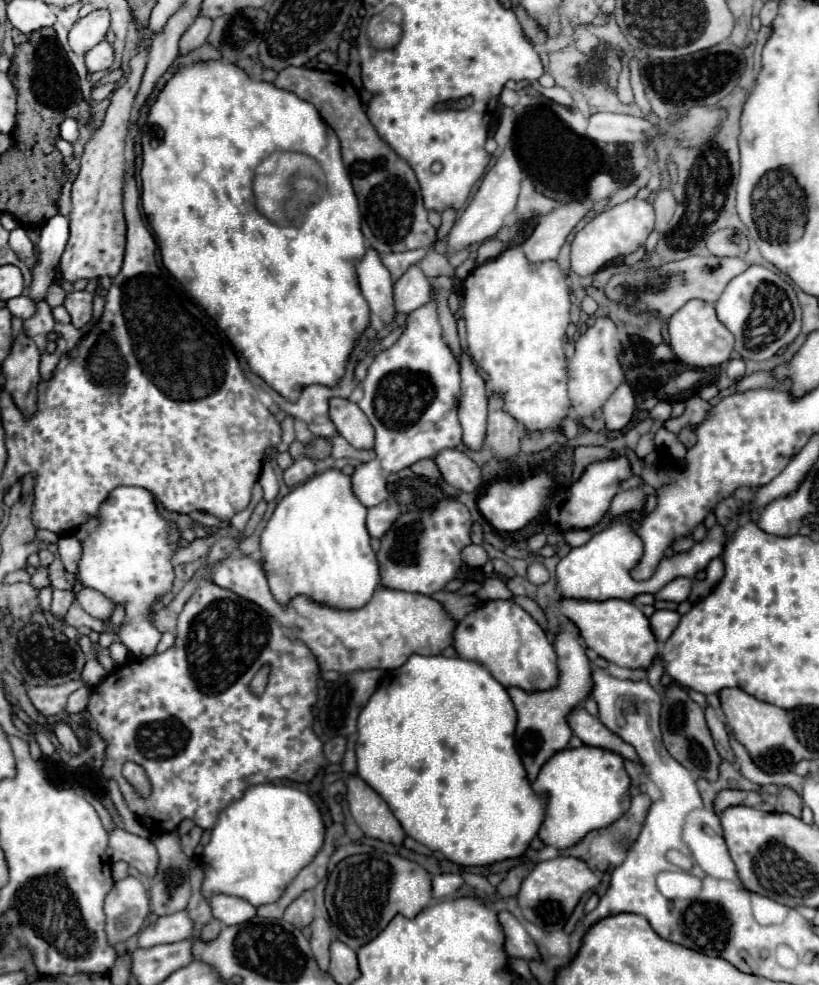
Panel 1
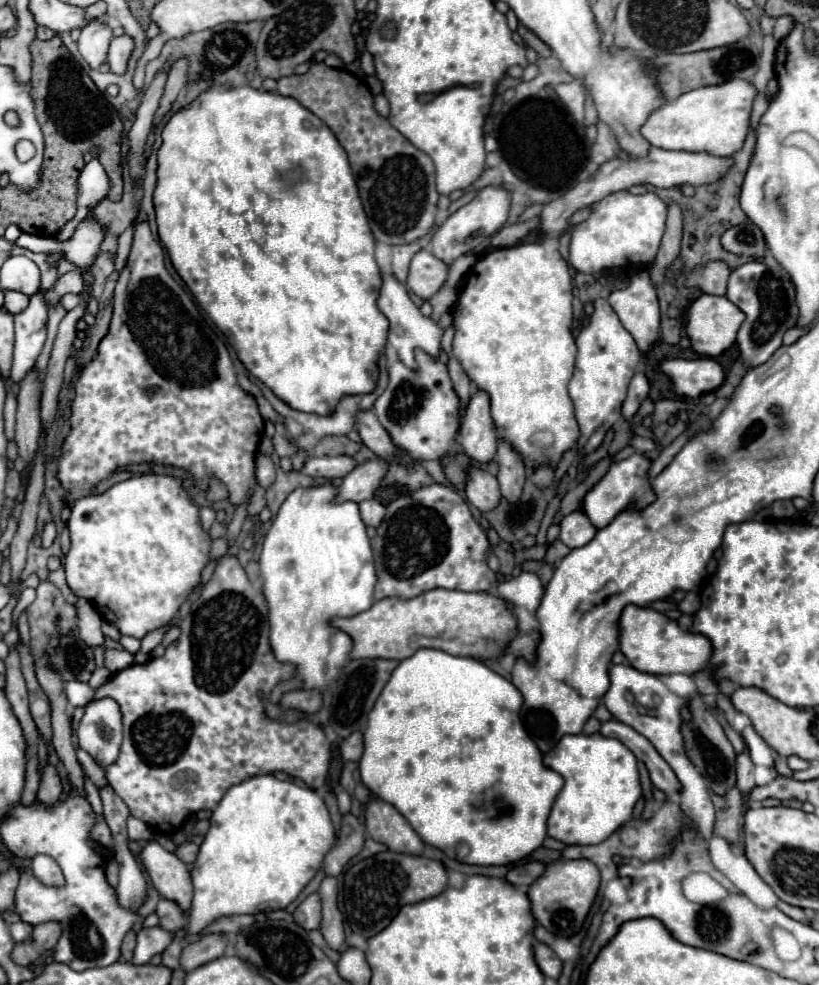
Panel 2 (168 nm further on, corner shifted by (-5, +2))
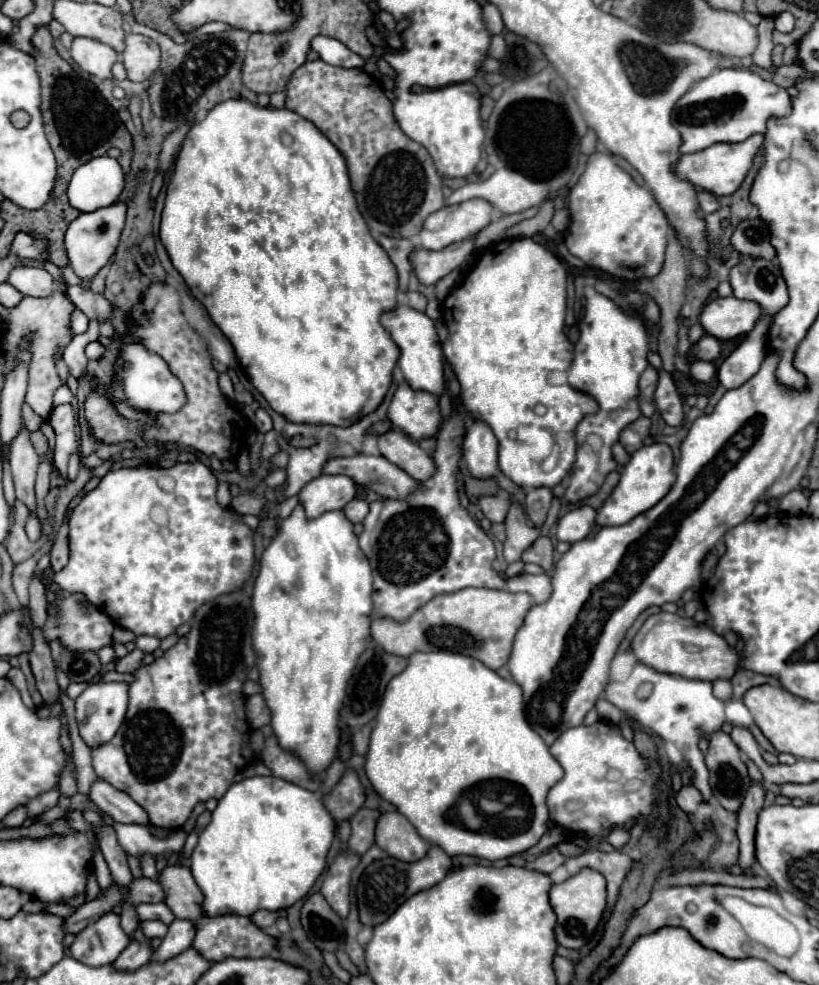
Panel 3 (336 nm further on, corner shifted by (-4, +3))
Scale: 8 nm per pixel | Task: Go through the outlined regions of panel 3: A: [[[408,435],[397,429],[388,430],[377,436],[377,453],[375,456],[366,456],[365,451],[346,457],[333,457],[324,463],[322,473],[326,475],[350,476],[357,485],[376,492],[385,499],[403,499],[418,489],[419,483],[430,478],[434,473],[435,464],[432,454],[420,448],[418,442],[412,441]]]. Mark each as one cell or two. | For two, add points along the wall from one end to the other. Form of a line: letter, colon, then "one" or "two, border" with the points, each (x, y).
A: two, border (377, 453), (403, 469), (418, 483)

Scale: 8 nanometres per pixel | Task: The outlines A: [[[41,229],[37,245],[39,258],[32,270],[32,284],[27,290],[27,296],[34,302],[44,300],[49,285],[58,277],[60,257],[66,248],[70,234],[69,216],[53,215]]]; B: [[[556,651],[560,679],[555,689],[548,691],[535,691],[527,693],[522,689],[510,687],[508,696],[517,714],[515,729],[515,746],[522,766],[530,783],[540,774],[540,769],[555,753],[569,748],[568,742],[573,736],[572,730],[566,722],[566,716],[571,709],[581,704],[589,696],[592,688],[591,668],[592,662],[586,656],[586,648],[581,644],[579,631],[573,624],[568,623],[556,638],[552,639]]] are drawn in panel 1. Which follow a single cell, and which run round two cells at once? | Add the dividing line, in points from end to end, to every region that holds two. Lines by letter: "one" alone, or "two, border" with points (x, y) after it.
A: one
B: one

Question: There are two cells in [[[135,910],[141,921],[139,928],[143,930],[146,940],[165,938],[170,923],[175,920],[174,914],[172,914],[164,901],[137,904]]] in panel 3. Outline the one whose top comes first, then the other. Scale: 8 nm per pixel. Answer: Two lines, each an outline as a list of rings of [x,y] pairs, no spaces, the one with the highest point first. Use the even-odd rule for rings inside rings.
[[[164,901],[160,903],[137,904],[135,905],[135,910],[140,921],[161,920],[166,925],[170,925],[175,920],[174,914],[172,914]]]
[[[161,920],[141,921],[139,928],[143,930],[146,940],[153,938],[163,939],[169,930],[169,925],[166,925],[165,922],[161,922]]]

